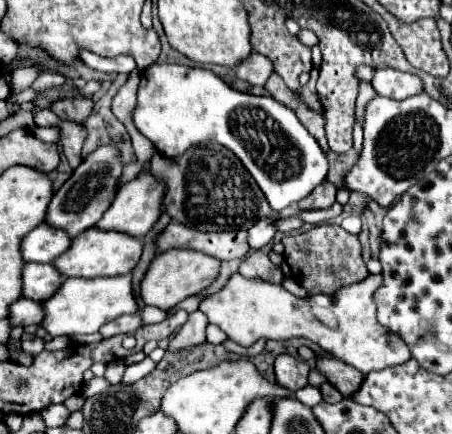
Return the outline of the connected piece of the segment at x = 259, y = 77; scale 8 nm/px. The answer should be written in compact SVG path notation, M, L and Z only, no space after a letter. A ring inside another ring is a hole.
M253 52L245 62L237 66L237 78L249 82L251 86L265 86L271 74L273 74L273 62L259 52Z

